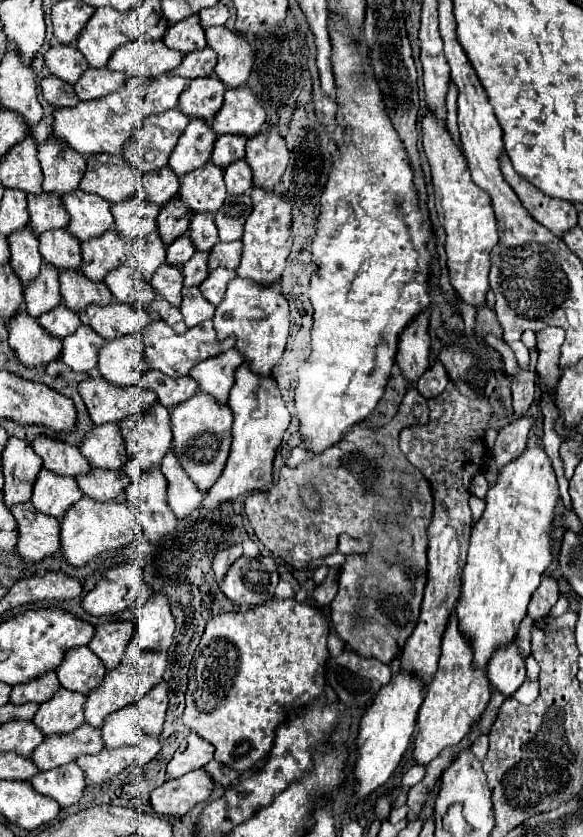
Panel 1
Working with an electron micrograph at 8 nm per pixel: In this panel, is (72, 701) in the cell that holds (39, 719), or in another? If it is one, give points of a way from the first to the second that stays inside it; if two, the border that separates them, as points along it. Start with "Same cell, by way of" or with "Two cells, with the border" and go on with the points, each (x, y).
Same cell, by way of (39, 717)

